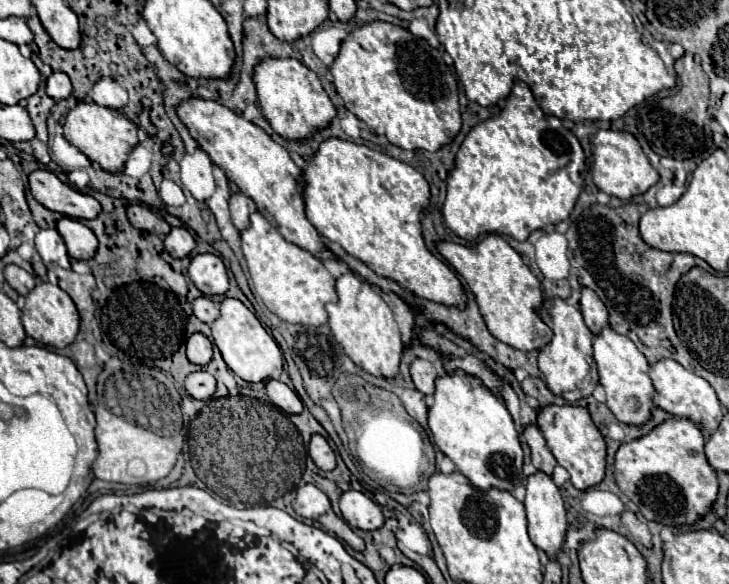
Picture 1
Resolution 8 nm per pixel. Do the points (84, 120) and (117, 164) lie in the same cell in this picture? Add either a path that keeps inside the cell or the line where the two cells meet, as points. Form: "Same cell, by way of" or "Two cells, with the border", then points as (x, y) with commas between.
Same cell, by way of (87, 117)

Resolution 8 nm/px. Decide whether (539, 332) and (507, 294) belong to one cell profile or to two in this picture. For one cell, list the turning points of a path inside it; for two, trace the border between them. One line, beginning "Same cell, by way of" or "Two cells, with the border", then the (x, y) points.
Same cell, by way of (534, 332), (527, 317)

